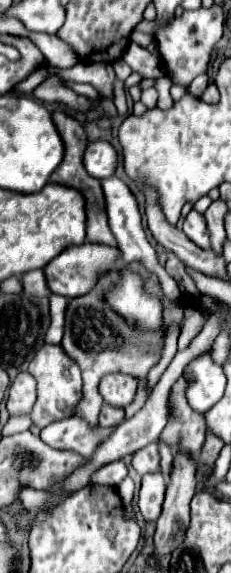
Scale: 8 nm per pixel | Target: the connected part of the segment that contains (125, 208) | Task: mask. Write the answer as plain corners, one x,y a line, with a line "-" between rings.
116,176
112,178
106,178
102,180
102,190
104,190
104,196
106,196
106,210
108,210
108,222
110,222
110,228
118,240
118,250
122,252
122,258
124,262
132,262
132,260
140,260
148,270
152,270
160,280
164,280
166,276
170,276
164,266
158,264
156,260
156,252
154,248
148,244
148,238
144,234
144,228
142,228
142,216
140,216
140,208
138,208
138,200
136,196
130,192
130,188

